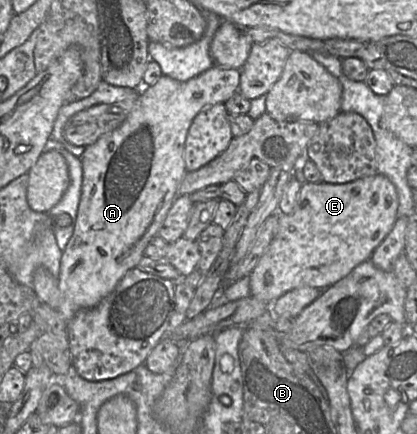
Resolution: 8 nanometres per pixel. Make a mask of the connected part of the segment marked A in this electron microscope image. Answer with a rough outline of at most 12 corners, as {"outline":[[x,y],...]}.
{"outline":[[214,65],[143,86],[85,147],[58,312],[137,267],[187,173],[194,117],[239,92]]}

